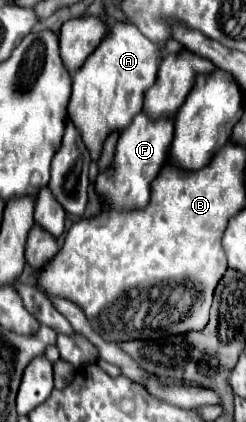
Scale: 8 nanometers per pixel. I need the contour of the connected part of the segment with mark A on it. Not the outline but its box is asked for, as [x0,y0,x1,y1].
[68,22,160,160]

